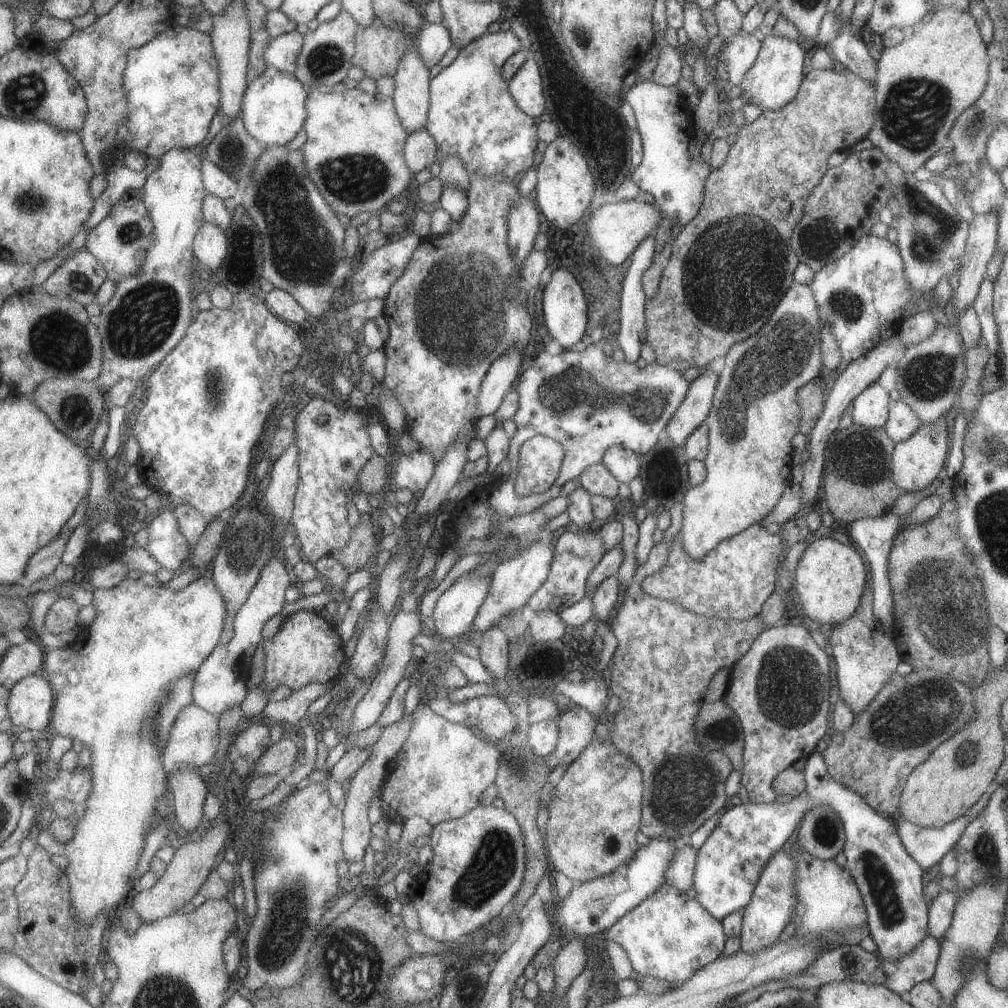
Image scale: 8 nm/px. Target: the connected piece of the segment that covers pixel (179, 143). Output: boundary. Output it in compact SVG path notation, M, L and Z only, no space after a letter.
M173 22L151 42L131 48L124 88L130 106L126 126L133 140L131 149L157 158L175 147L198 148L222 108L220 62L212 36Z

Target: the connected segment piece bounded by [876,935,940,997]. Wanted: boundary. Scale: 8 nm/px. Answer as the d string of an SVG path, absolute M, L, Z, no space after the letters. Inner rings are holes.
M927 935L909 954L895 960L883 959L876 953L886 976L884 985L899 996L906 997L915 983L928 981L934 975L939 943Z

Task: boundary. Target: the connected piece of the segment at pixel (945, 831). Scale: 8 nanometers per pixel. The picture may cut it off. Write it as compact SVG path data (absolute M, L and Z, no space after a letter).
M960 816L941 828L920 827L907 821L894 822L907 854L929 875L943 855L955 846L967 817Z

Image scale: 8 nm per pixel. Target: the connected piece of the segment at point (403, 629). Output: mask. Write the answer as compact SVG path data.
M401 610L397 614L395 620L391 620L390 633L388 636L388 647L386 648L385 658L381 662L380 670L370 684L367 694L363 696L360 702L356 705L353 712L352 728L350 733L356 733L363 729L375 725L375 722L381 718L383 710L387 708L387 704L391 702L391 696L395 692L395 688L399 686L399 682L405 678L407 672L407 662L411 660L411 647L413 646L414 636L421 632L422 617L419 615L419 610L407 611Z

